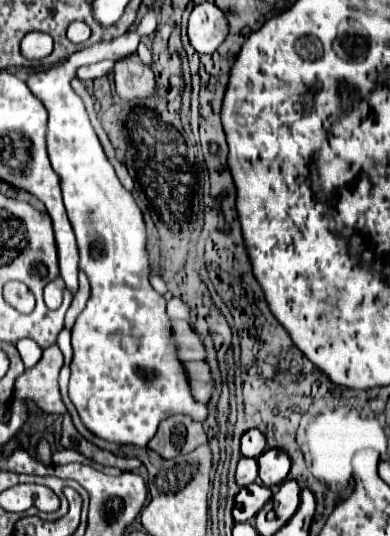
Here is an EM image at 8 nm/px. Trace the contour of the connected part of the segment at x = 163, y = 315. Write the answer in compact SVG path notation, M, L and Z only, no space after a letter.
M63 62L63 64L57 64L49 70L41 70L37 74L31 74L27 78L27 86L31 88L31 92L43 102L43 106L47 108L47 114L49 114L49 126L47 126L47 152L49 152L49 160L51 160L51 166L53 170L57 172L59 180L61 180L61 192L63 192L63 200L65 200L65 208L67 208L67 216L71 220L71 226L75 230L75 236L77 236L77 246L79 246L79 268L85 270L89 282L91 282L91 298L85 306L85 310L77 316L75 320L75 326L71 330L71 346L73 346L73 362L71 362L71 380L69 380L69 398L71 402L75 404L83 424L93 432L97 434L99 438L103 440L109 440L109 442L117 442L117 444L135 444L135 446L147 446L147 442L153 438L157 426L169 418L169 416L175 416L175 414L185 414L189 416L191 420L195 422L205 422L207 418L207 406L203 402L197 402L191 394L191 384L189 384L189 374L183 366L183 362L179 360L179 354L177 354L177 342L173 338L173 326L171 326L171 318L167 316L167 300L153 290L151 286L151 260L149 260L149 254L147 254L147 232L145 232L145 222L143 222L143 214L139 210L139 206L135 204L133 196L121 186L119 178L115 176L115 170L113 166L109 164L109 160L105 158L105 152L99 144L99 138L95 134L95 130L91 128L91 122L89 122L89 116L85 112L85 106L81 102L81 98L73 92L71 88L71 80L75 78L75 68L69 64L69 62Z

